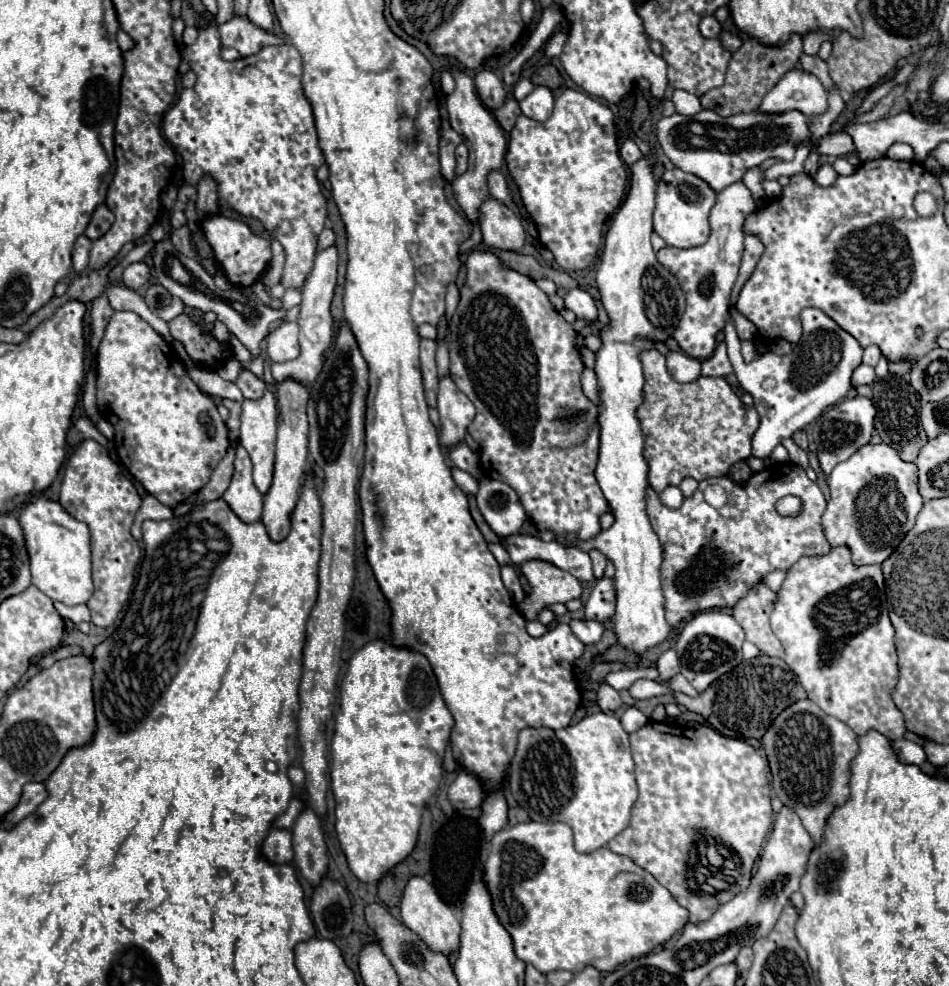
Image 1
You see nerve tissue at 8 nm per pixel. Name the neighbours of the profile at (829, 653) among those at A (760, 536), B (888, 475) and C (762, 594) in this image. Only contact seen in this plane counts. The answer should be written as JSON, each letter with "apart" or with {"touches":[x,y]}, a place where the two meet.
{"A":{"touches":[808,555]},"B":{"touches":[851,557]},"C":{"touches":[772,630]}}

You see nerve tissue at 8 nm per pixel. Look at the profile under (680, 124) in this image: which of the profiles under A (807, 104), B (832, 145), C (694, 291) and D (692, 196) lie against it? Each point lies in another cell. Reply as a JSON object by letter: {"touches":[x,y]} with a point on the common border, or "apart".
{"A":{"touches":[783,112]},"B":{"touches":[800,140]},"C":{"touches":[729,184]},"D":{"touches":[696,176]}}

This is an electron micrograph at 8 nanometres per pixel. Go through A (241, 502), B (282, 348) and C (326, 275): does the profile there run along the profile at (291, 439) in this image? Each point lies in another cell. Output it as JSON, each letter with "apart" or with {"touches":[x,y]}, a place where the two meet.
{"A":{"touches":[262,507]},"B":"apart","C":{"touches":[294,380]}}

